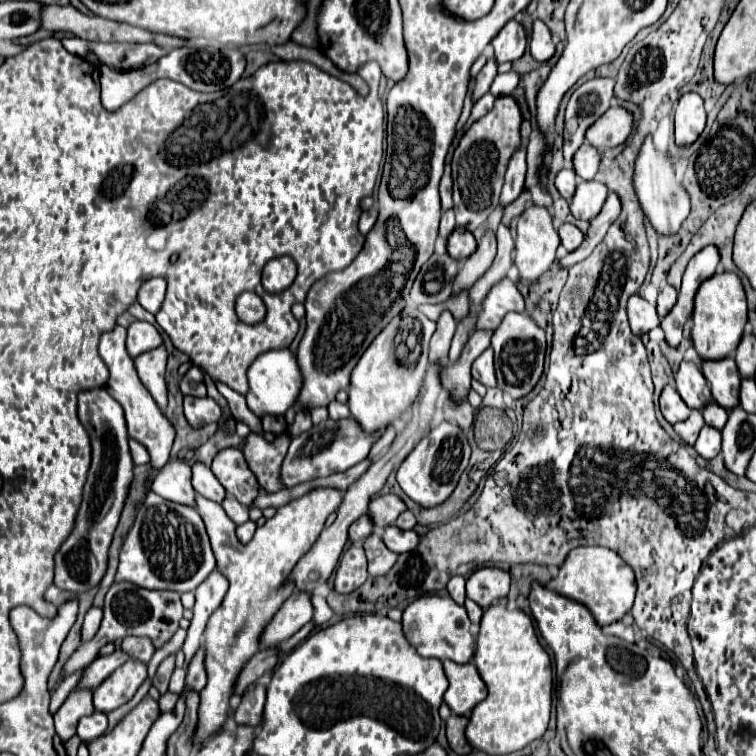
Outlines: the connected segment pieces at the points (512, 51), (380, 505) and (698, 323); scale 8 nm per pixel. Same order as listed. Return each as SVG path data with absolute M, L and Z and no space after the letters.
M511 19L497 33L497 37L491 41L491 45L495 47L495 61L497 63L505 63L505 61L513 63L515 59L519 59L523 55L523 51L527 47L525 29L521 27L521 23Z
M389 493L389 495L379 495L371 501L369 505L369 513L371 513L371 519L375 523L377 529L385 529L389 525L395 523L395 519L405 511L405 503L401 497Z
M723 271L709 277L709 281L703 281L695 293L691 317L693 317L691 341L701 359L723 359L731 355L737 343L741 341L743 327L747 323L747 301L741 279L735 273Z

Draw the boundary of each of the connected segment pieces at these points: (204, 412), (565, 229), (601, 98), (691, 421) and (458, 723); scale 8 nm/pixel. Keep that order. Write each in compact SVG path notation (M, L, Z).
M185 397L183 413L191 429L201 429L209 423L217 423L221 419L221 409L211 397Z
M563 223L563 225L559 227L559 237L561 237L563 247L565 247L567 251L573 251L573 249L577 249L577 247L583 243L583 237L585 237L585 235L583 235L575 225Z
M595 77L579 85L565 111L565 129L563 129L563 157L565 163L571 163L573 153L585 141L585 131L595 123L611 105L615 81L609 77Z
M691 411L691 415L689 415L687 421L681 421L677 425L673 425L673 427L681 435L683 441L687 441L689 445L693 445L697 441L697 435L699 435L699 431L701 431L703 425L705 425L705 421L703 421L701 411Z
M451 715L447 719L447 739L449 739L449 745L455 753L459 755L467 755L471 753L471 745L465 737L465 727L469 723L469 717L467 715Z

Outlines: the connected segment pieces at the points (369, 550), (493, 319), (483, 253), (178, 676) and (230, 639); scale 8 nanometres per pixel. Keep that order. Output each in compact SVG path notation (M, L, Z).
M377 531L367 537L367 541L363 543L363 549L365 549L367 561L369 561L369 575L373 575L373 577L385 575L397 561L397 553L389 551L385 547L385 543L381 541L381 535Z
M505 277L499 283L495 283L487 293L487 297L483 299L481 311L477 315L477 329L485 329L485 331L497 329L497 325L509 311L523 313L525 301L517 291L517 285L509 277Z
M487 227L483 237L477 243L477 251L473 251L473 255L469 255L469 259L461 261L461 269L455 277L455 285L453 285L453 293L459 293L461 289L471 289L473 283L489 269L489 265L495 259L495 251L497 251L497 241L495 241L495 233Z
M177 667L177 669L173 671L173 675L171 675L171 681L169 681L169 691L179 695L179 693L183 691L183 685L185 685L185 669Z
M317 487L307 491L305 495L289 501L279 507L277 513L265 521L263 527L255 531L251 543L243 545L235 537L235 523L227 517L219 503L205 499L203 495L195 495L195 509L205 521L213 553L217 557L217 569L227 577L229 591L217 611L211 615L205 629L205 667L209 681L201 691L199 705L199 723L195 733L195 743L209 739L217 733L229 717L229 699L233 695L235 679L251 655L257 653L259 637L275 611L283 605L283 601L293 593L293 589L283 589L283 583L297 561L309 551L309 547L317 541L325 519L339 509L343 501L343 493L335 487Z

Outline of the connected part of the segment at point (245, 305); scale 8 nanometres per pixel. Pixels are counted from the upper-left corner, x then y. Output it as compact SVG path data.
M241 293L235 301L235 311L237 311L237 317L247 325L261 323L267 313L265 303L255 293Z

